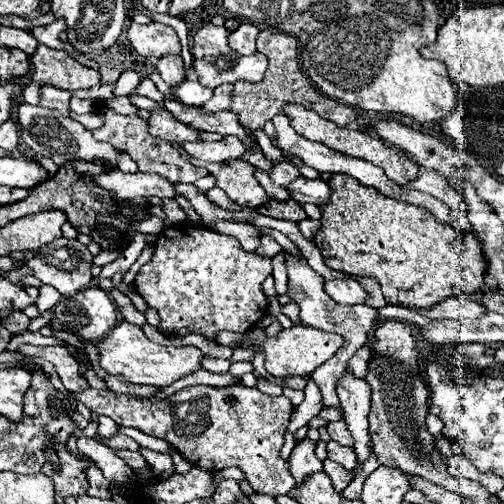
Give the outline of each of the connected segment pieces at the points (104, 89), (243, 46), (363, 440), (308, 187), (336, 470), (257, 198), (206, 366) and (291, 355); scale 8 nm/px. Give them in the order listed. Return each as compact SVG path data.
M100 83L90 89L79 89L76 91L79 91L79 94L84 94L84 96L86 96L84 99L90 99L94 101L98 98L103 98L108 100L113 97L113 88L115 88L115 84L116 83Z
M241 24L235 32L229 34L229 46L233 48L233 52L243 54L243 56L255 54L257 52L257 48L255 48L257 34L259 34L257 26L253 26L253 24Z
M345 372L337 380L337 396L341 400L341 408L345 414L345 422L349 426L349 432L355 440L355 452L359 466L353 470L353 474L359 472L361 464L371 454L371 436L367 436L367 414L369 414L369 384L363 378L355 378L351 372Z
M299 176L291 184L287 184L285 190L291 194L293 200L313 202L317 206L327 204L327 196L331 194L331 188L329 188L329 184L325 180L321 180L321 178L309 180L309 178L303 178L303 176Z
M331 460L323 462L323 472L333 480L333 488L337 492L343 492L349 486L349 482L353 480L353 474L349 470L345 470L341 464L331 462Z
M243 158L227 160L225 164L207 164L209 174L215 176L215 184L243 208L257 208L257 204L265 204L265 190L253 176L253 166Z
M203 358L201 360L201 370L207 370L207 372L213 372L213 374L225 374L227 370L229 370L229 366L231 366L231 362L229 360L217 360L217 358Z
M305 324L293 326L289 330L281 330L277 336L267 338L263 342L263 352L265 352L265 370L273 376L287 378L287 376L309 376L319 368L325 360L329 360L339 348L341 348L343 338L335 336L331 332L323 332Z

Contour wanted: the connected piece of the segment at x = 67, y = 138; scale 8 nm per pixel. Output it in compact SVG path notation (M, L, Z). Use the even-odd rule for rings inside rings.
M43 84L41 88L41 100L39 104L27 104L19 102L15 108L17 124L21 126L21 138L23 142L37 154L51 158L55 164L65 164L71 160L103 160L111 166L115 166L117 150L109 144L103 144L93 138L91 132L87 132L79 122L71 120L69 116L69 98L76 93L53 88L49 84Z

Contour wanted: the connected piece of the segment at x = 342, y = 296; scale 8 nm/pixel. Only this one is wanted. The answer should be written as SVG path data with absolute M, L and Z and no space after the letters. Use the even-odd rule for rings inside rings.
M353 278L325 282L325 292L339 304L365 304L369 294Z

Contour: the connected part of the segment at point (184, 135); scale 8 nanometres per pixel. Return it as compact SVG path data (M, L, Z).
M157 104L151 110L151 116L147 120L149 124L149 134L157 136L165 142L187 142L187 140L197 140L197 130L193 130L191 126L175 120L175 116L171 112L165 110L163 104Z

